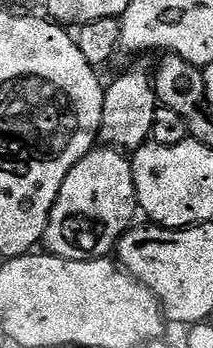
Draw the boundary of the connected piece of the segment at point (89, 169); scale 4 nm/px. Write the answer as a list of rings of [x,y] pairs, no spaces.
[[[93,147],[70,167],[70,175],[66,175],[50,211],[42,245],[53,257],[71,261],[108,257],[121,237],[133,228],[135,217],[138,217],[138,206],[131,160],[121,150]]]

